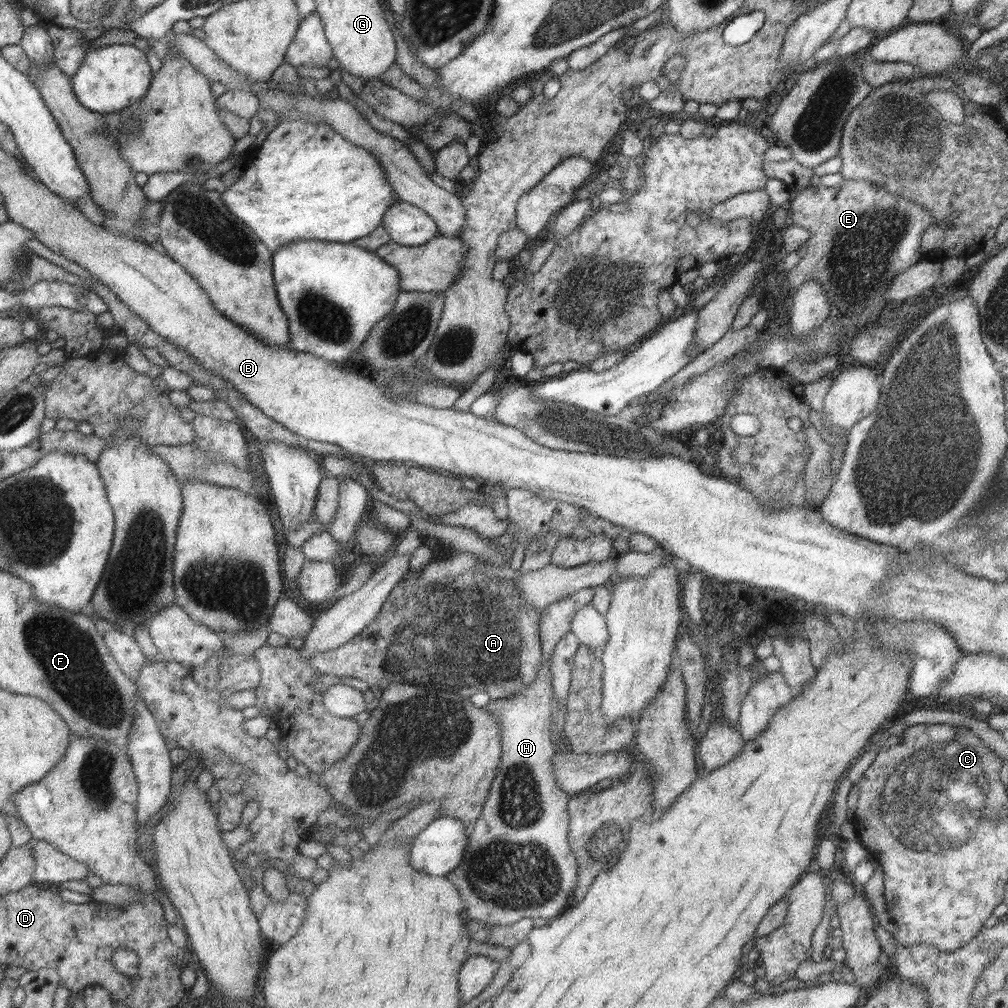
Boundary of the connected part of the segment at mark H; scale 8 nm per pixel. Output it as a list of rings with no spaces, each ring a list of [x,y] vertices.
[[[593,587],[582,588],[547,604],[540,614],[538,626],[541,654],[544,659],[537,667],[535,680],[514,695],[489,700],[482,708],[491,713],[502,728],[501,769],[491,782],[491,788],[483,801],[479,816],[468,829],[468,844],[466,844],[463,858],[447,876],[457,886],[467,918],[471,920],[505,926],[527,919],[552,919],[568,907],[569,894],[578,883],[577,861],[571,852],[567,838],[570,821],[567,801],[570,795],[557,789],[550,763],[550,758],[555,752],[549,740],[552,718],[551,668],[549,667],[551,661],[549,659],[557,642],[570,631],[575,611],[591,602],[592,590]]]

